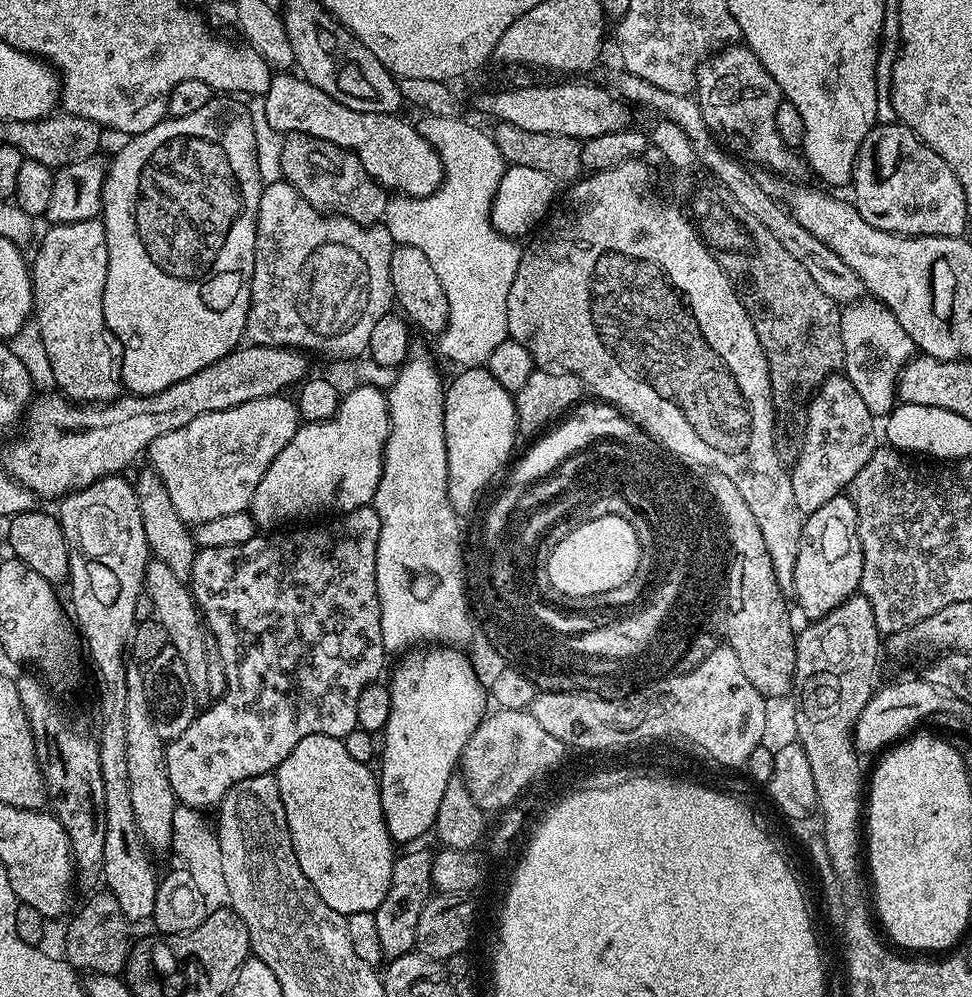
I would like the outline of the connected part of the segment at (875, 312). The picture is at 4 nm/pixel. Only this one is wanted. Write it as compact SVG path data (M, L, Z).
M861 298L847 305L840 313L840 325L844 343L843 375L848 377L854 390L858 390L873 417L887 417L898 403L896 384L900 381L900 371L914 356L910 334L906 334L893 312L875 298Z

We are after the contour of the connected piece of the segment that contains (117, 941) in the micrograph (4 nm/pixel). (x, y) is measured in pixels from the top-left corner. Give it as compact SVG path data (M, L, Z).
M101 890L92 896L77 912L76 917L68 924L68 933L64 936L64 952L69 964L77 970L89 968L87 971L102 976L120 976L124 963L128 960L130 940L127 940L130 922L126 914L122 914L122 906L118 906L118 898L107 890Z

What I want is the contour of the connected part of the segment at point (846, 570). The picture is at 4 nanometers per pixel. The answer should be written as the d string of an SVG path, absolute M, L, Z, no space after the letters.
M847 495L830 498L826 506L807 513L804 539L796 555L791 591L809 621L819 620L843 600L857 595L862 578L862 546L856 529L856 511Z

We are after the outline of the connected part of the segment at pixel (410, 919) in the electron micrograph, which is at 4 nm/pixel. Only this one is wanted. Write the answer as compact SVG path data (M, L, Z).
M408 852L405 856L397 855L392 861L390 886L386 890L386 898L377 906L378 939L382 945L382 954L388 960L402 958L402 954L413 951L416 947L418 920L423 907L433 895L432 858L429 852Z

